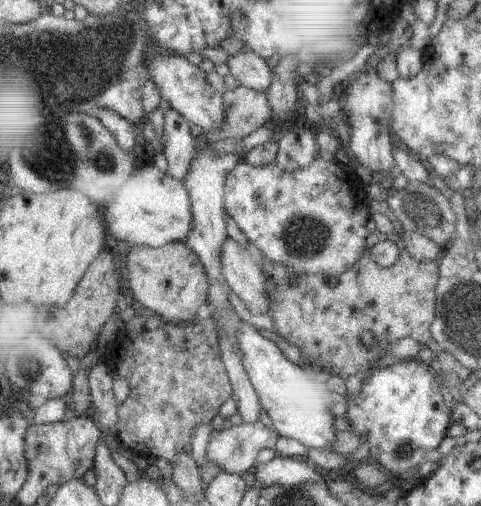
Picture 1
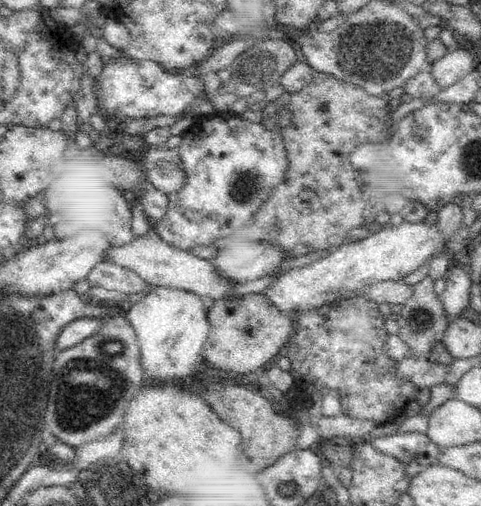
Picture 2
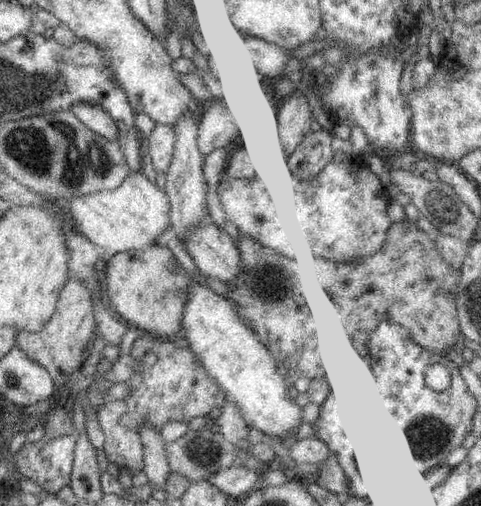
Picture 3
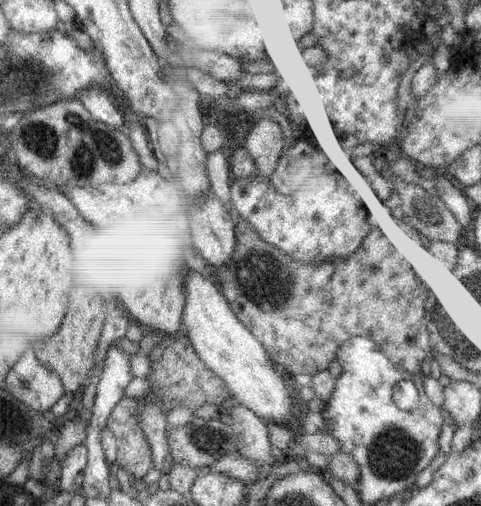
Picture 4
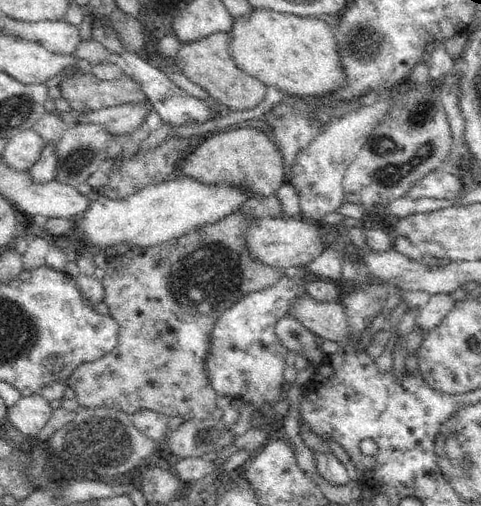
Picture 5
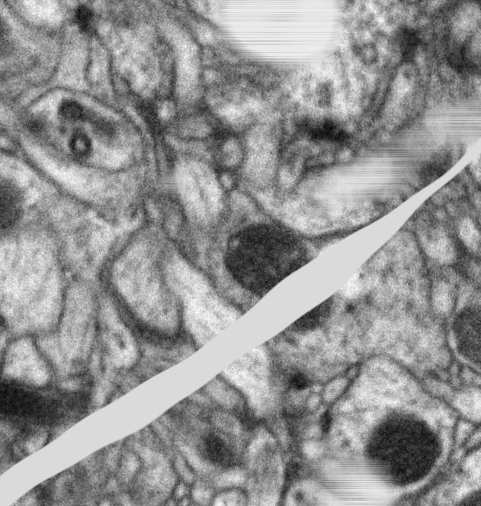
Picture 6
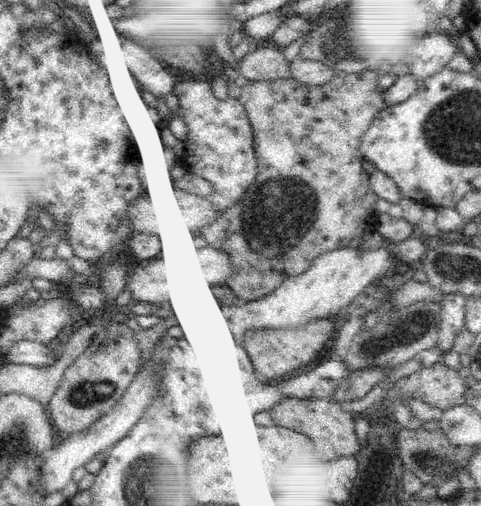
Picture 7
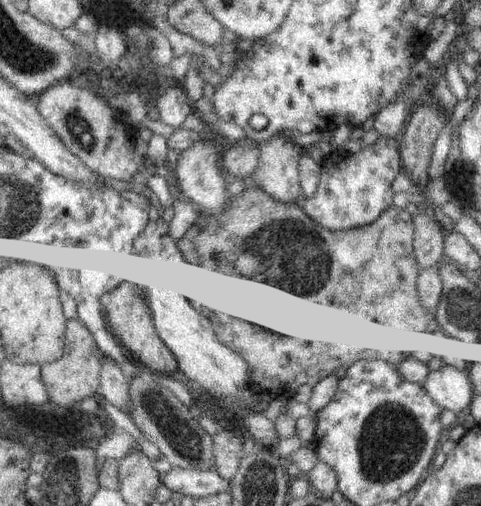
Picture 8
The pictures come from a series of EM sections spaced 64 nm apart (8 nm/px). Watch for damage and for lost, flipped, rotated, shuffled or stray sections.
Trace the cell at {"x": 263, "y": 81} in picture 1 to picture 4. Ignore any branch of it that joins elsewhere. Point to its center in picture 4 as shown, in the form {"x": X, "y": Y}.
{"x": 224, "y": 68}

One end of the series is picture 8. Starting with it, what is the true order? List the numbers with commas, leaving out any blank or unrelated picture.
8, 7, 6, 5, 4, 3, 2, 1

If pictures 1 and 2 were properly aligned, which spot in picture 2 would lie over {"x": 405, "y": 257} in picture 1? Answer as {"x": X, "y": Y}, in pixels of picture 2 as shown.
{"x": 294, "y": 98}

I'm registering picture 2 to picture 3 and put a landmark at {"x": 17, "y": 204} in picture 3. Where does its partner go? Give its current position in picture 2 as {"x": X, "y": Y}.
{"x": 125, "y": 437}

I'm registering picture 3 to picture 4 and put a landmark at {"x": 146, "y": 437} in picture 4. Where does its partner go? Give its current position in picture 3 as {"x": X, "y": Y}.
{"x": 137, "y": 442}

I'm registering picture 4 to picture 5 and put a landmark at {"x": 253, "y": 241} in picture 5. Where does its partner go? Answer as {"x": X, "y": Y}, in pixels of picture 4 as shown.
{"x": 217, "y": 244}

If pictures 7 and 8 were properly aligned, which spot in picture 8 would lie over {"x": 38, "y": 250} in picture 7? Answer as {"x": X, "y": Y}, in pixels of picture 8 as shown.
{"x": 218, "y": 54}

